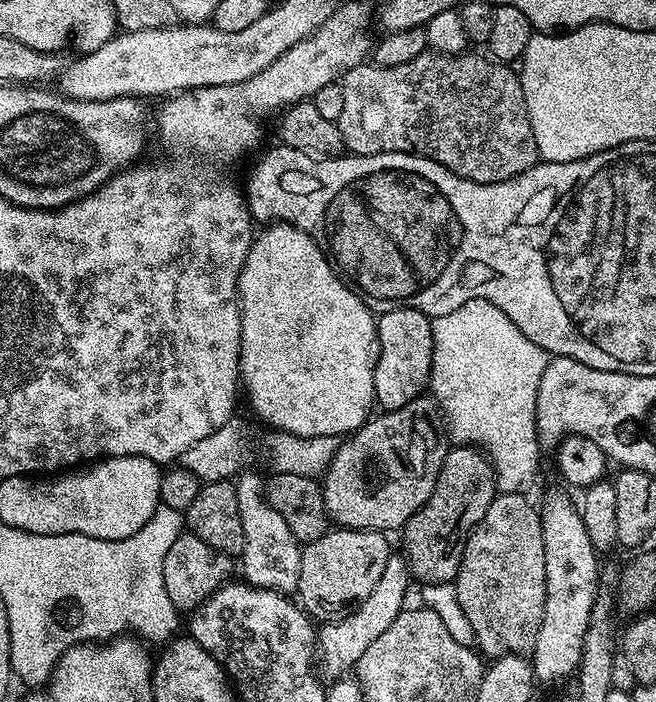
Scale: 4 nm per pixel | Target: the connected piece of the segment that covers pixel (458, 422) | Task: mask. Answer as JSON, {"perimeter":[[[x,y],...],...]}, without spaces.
{"perimeter":[[[471,300],[450,314],[442,314],[432,320],[432,378],[430,395],[437,408],[446,432],[457,445],[475,446],[483,450],[496,469],[496,486],[501,493],[531,493],[540,472],[540,439],[536,433],[536,403],[538,382],[546,370],[550,356],[537,344],[530,342],[526,334],[510,318],[485,300]]]}

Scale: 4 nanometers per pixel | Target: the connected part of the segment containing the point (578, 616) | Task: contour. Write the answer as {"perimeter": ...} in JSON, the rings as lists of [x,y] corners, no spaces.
{"perimeter":[[[552,492],[539,505],[542,540],[545,542],[546,602],[535,646],[530,651],[532,675],[537,681],[552,684],[564,680],[580,667],[590,610],[598,595],[602,572],[596,569],[598,553],[586,538],[580,509],[564,492]]]}

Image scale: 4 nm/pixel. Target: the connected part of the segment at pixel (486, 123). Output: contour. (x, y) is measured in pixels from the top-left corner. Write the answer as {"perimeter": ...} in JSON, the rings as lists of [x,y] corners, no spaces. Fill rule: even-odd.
{"perimeter":[[[426,51],[402,66],[378,67],[365,62],[342,77],[342,114],[338,121],[340,143],[353,156],[373,156],[383,152],[405,152],[425,156],[467,180],[493,184],[513,180],[538,162],[534,130],[526,110],[522,82],[515,67],[484,56],[446,56]]]}

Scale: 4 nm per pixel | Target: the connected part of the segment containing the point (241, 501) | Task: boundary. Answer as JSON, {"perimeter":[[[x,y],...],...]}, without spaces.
{"perimeter":[[[244,470],[239,473],[235,481],[236,493],[238,494],[238,514],[242,517],[242,530],[244,531],[244,548],[238,557],[238,568],[244,571],[243,579],[256,588],[265,588],[285,594],[296,592],[298,586],[298,574],[302,570],[300,554],[302,545],[294,538],[294,534],[286,522],[282,519],[282,514],[268,505],[268,500],[264,497],[264,480],[256,472]]]}

